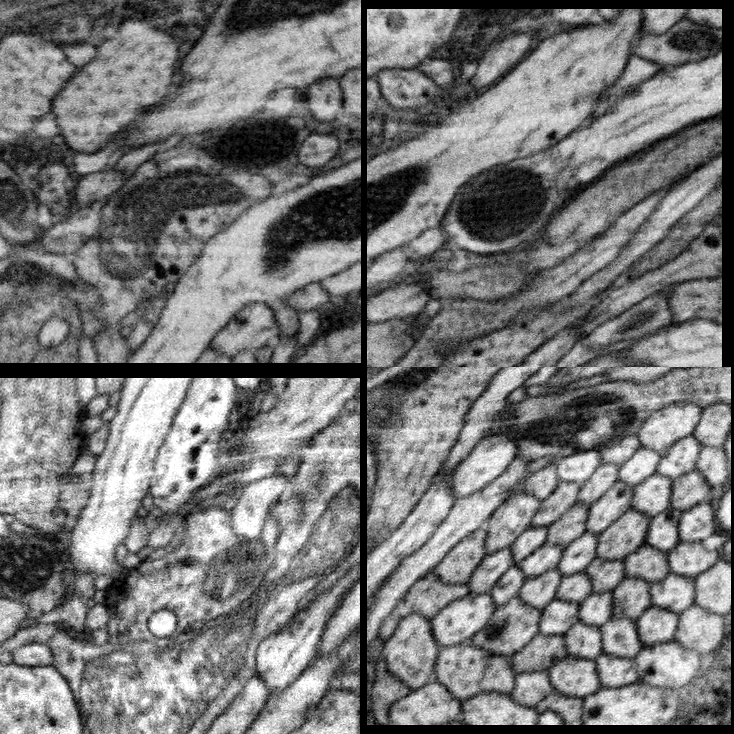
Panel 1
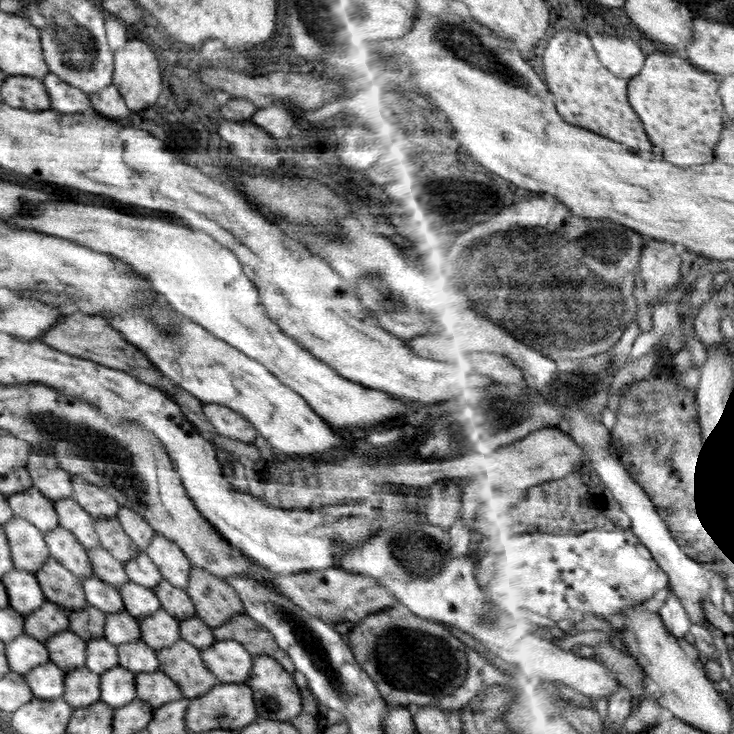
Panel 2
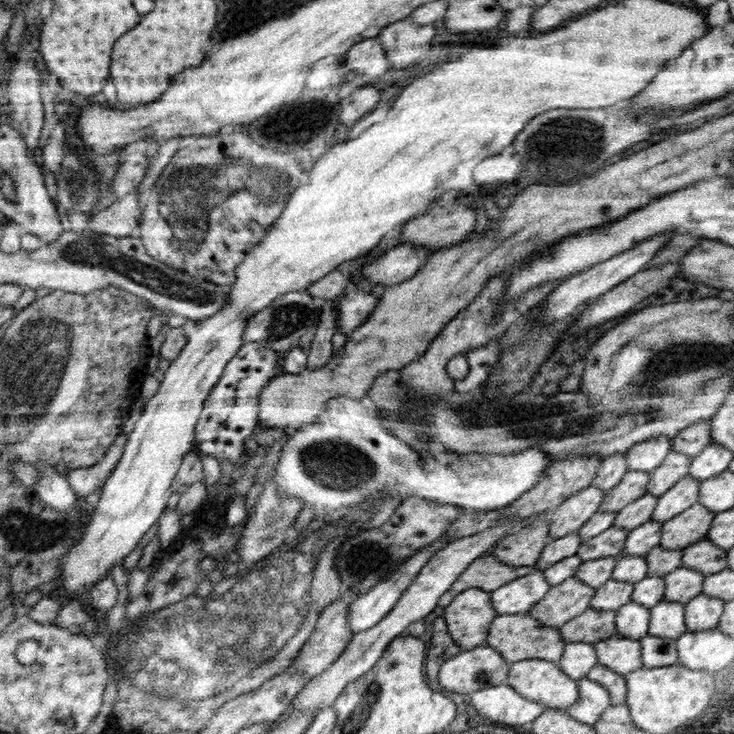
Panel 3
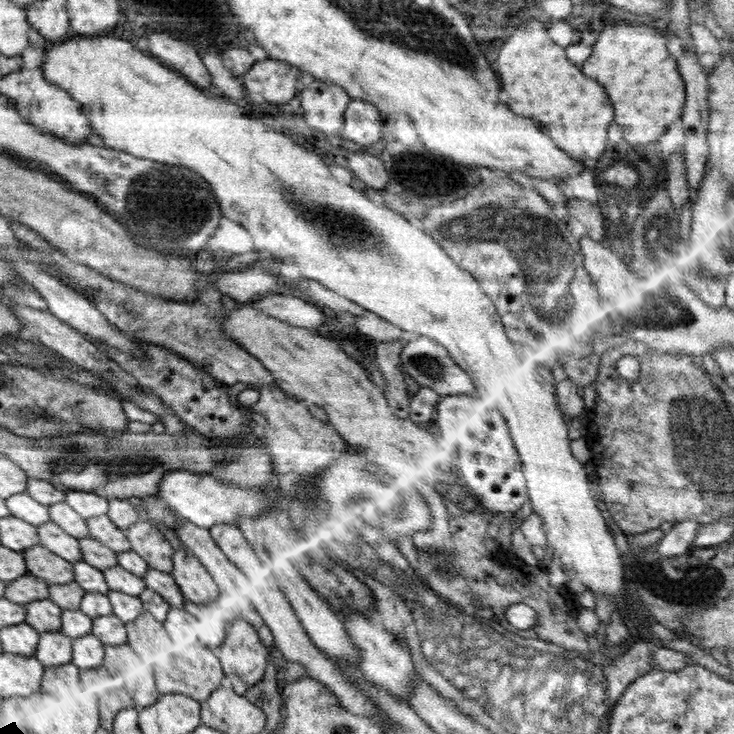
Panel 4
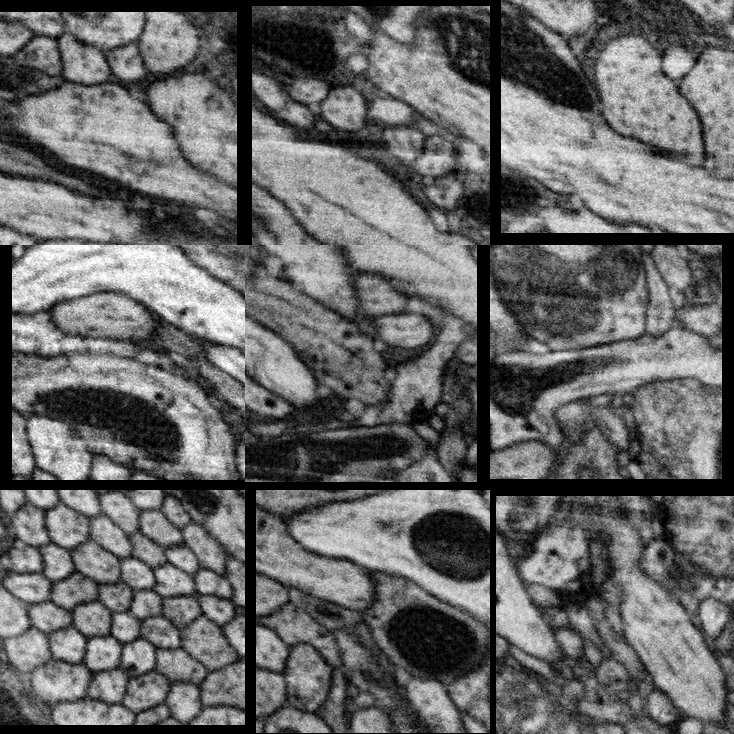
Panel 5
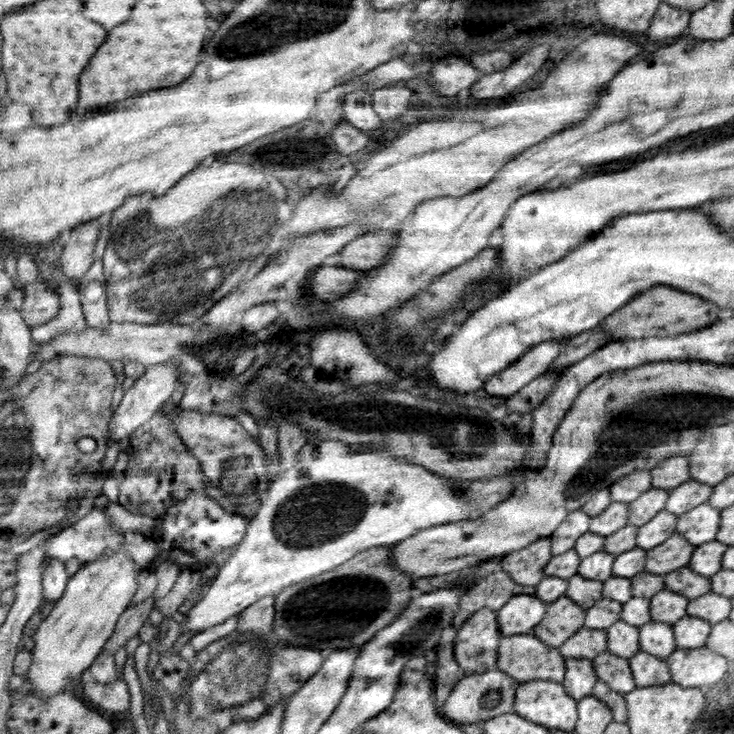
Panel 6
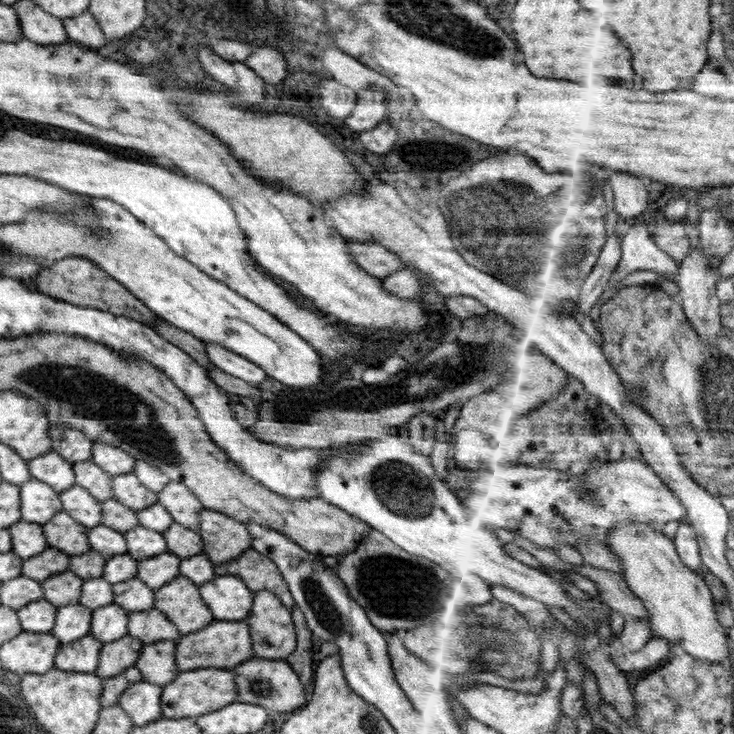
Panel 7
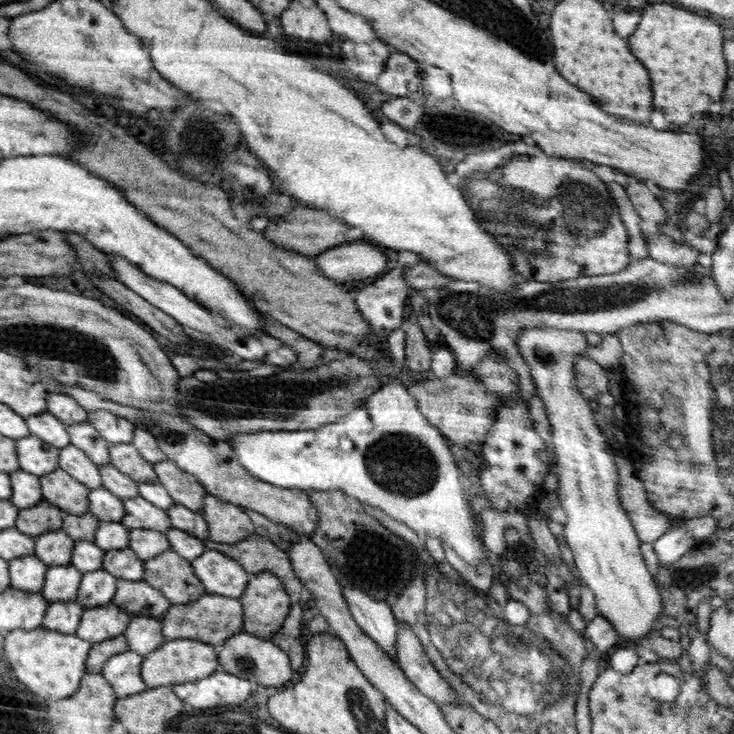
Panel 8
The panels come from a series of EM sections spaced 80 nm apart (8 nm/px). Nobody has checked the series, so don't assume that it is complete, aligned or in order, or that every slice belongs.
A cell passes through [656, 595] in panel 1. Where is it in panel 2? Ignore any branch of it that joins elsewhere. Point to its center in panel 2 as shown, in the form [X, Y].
[27, 653]

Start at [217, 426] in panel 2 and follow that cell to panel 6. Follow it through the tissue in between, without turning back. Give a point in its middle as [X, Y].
[534, 363]

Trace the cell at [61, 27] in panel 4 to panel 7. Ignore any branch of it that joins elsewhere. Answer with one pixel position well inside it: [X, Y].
[84, 31]

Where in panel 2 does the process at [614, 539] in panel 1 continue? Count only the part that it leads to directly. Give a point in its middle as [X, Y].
[58, 584]

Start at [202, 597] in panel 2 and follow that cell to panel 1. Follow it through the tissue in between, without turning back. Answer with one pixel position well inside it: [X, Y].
[457, 565]

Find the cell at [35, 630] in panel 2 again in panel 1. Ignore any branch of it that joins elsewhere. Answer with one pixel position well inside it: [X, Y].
[646, 563]

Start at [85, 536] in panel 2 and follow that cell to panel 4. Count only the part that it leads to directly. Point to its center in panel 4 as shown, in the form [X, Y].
[62, 515]

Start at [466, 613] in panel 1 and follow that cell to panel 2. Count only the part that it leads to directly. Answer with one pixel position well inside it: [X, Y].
[231, 664]

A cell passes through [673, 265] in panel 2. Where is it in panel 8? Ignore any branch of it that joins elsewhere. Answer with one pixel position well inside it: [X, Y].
[649, 208]

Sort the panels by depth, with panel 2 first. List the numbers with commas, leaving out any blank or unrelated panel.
2, 7, 6, 5, 8, 3, 4, 1

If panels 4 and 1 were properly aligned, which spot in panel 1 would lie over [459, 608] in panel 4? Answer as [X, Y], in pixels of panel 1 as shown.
[216, 619]

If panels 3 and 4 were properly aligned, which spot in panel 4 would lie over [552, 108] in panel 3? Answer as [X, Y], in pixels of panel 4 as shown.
[188, 170]

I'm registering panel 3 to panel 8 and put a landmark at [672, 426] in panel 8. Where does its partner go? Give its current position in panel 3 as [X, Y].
[99, 379]

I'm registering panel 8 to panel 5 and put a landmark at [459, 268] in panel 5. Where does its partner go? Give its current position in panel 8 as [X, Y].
[430, 198]

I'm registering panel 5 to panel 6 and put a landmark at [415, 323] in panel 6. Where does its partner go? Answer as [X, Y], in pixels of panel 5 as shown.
[351, 362]

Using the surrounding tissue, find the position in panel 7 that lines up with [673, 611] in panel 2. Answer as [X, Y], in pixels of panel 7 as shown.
[686, 548]

